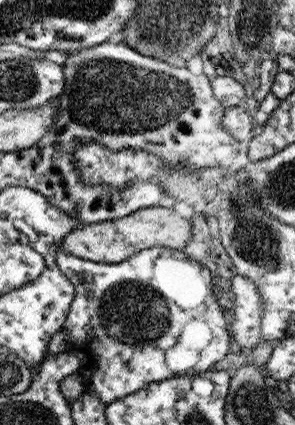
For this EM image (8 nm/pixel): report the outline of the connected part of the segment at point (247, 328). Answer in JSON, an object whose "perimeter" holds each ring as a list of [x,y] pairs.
{"perimeter":[[[234,274],[230,285],[234,293],[232,317],[233,341],[248,351],[261,341],[262,293],[247,277]]]}

